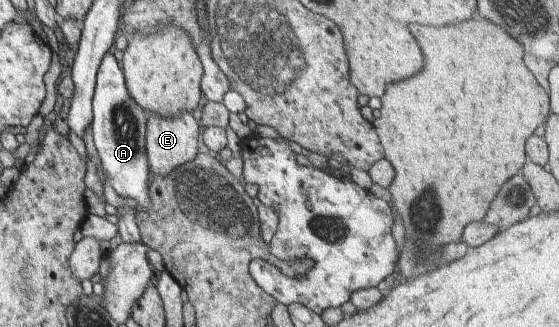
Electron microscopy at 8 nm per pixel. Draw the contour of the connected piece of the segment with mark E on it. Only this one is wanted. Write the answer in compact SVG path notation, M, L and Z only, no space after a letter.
M182 113L177 117L161 117L150 115L147 117L145 130L145 149L149 164L150 176L166 176L181 167L189 160L194 160L198 152L198 126L200 122L194 119L192 113Z

